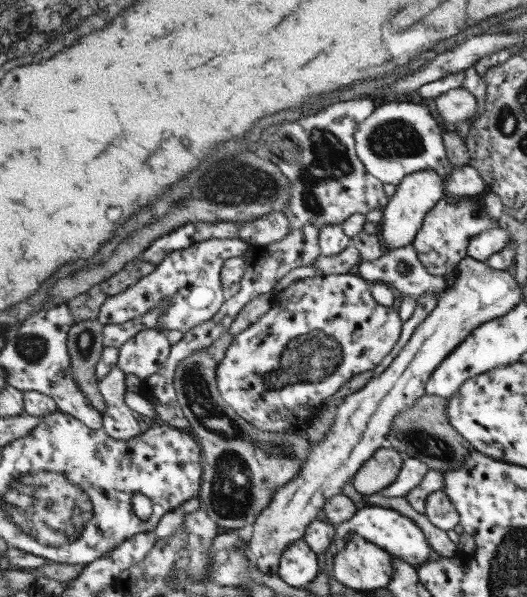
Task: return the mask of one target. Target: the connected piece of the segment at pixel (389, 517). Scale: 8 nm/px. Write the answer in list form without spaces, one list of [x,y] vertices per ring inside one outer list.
[[[369,506],[359,509],[350,521],[337,524],[336,527],[339,537],[345,533],[356,532],[415,567],[427,563],[435,556],[433,548],[418,522],[414,518],[401,514],[399,510],[390,509],[386,506]]]

